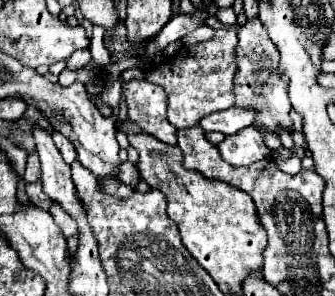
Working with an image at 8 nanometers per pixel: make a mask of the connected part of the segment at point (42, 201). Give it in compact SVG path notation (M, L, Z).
M37 182L37 184L27 184L25 188L27 188L27 196L29 196L29 200L31 200L35 206L39 206L39 208L43 208L43 210L51 208L51 206L49 206L51 200L45 196L45 192L43 192L43 188L41 188L39 182Z

